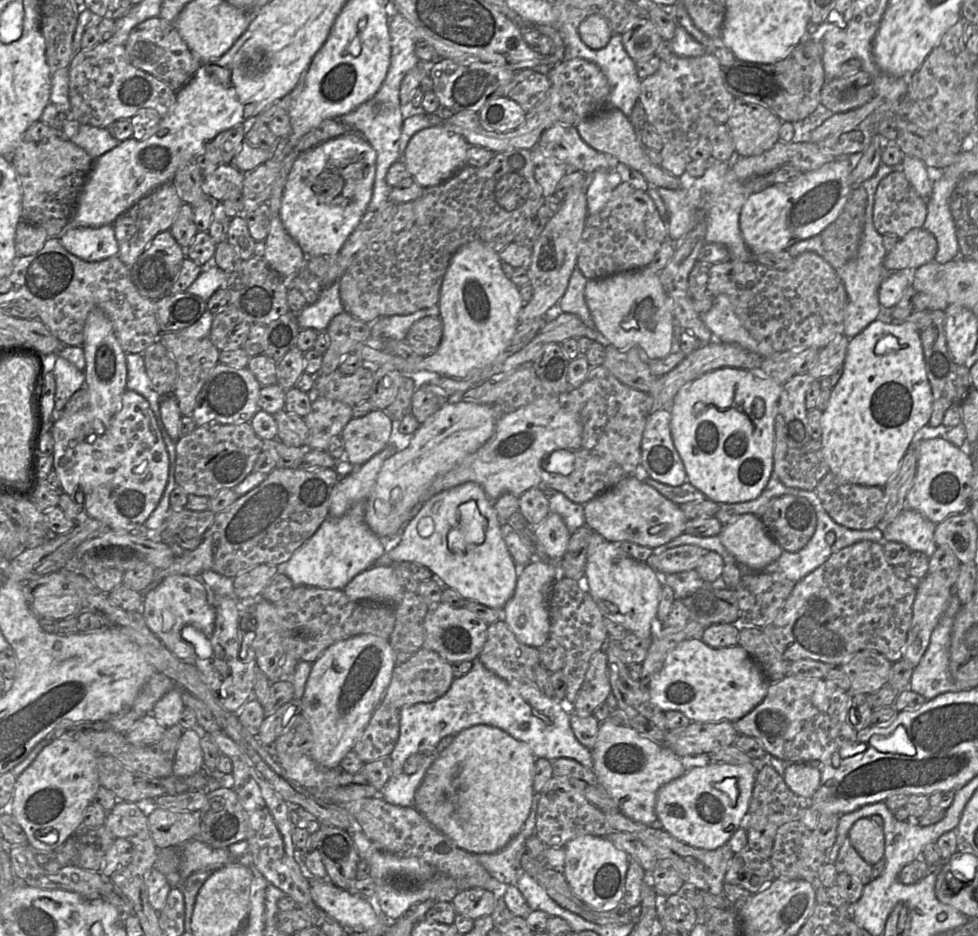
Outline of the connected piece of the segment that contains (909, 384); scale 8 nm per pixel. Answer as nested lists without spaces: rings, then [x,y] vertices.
[[[876,319],[850,339],[843,374],[821,417],[823,456],[829,472],[852,484],[884,488],[898,471],[915,433],[929,424],[932,411],[933,394],[920,331],[911,322]]]

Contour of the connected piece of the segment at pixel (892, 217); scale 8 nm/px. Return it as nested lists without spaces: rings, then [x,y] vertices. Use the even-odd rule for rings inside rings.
[[[901,170],[894,171],[880,181],[875,193],[873,207],[875,229],[882,236],[894,234],[901,239],[912,229],[923,227],[928,211],[927,203],[928,201],[917,194]]]

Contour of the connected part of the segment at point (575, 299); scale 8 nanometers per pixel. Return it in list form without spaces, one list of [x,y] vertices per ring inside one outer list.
[[[576,267],[570,277],[565,294],[558,303],[558,310],[578,316],[590,329],[596,329],[585,300],[585,286],[588,279]]]

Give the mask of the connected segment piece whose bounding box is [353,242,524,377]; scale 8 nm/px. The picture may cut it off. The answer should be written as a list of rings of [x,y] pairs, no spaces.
[[[470,242],[460,247],[452,256],[443,278],[438,305],[443,336],[433,354],[402,358],[380,349],[370,340],[359,345],[353,354],[359,354],[370,367],[393,365],[404,375],[429,371],[440,376],[465,377],[471,371],[492,363],[509,346],[519,324],[518,316],[524,303],[519,288],[502,270],[499,253],[478,242]]]

